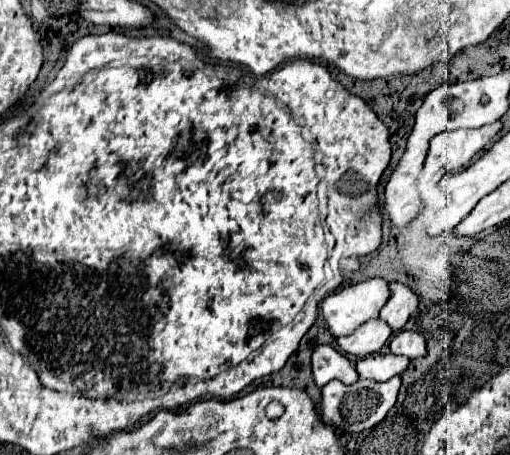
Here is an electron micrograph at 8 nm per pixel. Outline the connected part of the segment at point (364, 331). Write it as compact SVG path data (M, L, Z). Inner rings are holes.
M372 318L366 324L362 324L362 328L356 328L352 334L336 338L336 342L346 354L364 358L378 352L384 346L384 342L390 338L390 334L392 330L384 320Z

